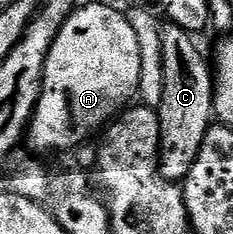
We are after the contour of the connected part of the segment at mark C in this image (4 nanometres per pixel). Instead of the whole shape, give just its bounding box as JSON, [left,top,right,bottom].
[157,22,215,182]

